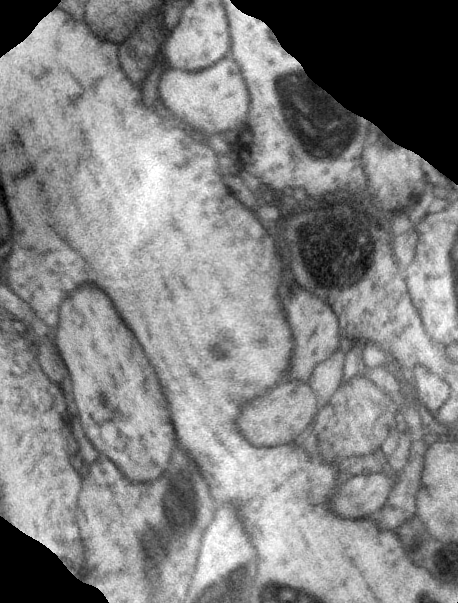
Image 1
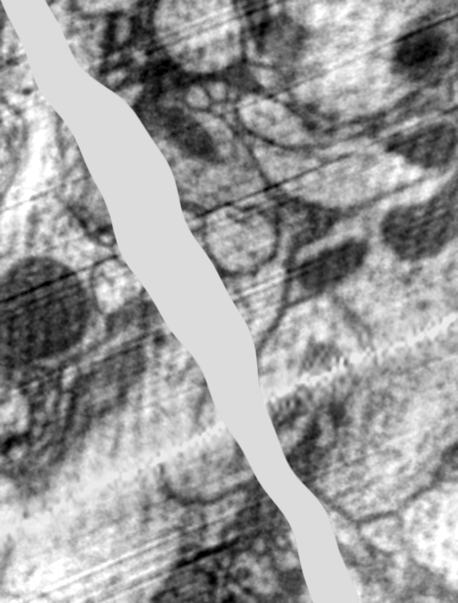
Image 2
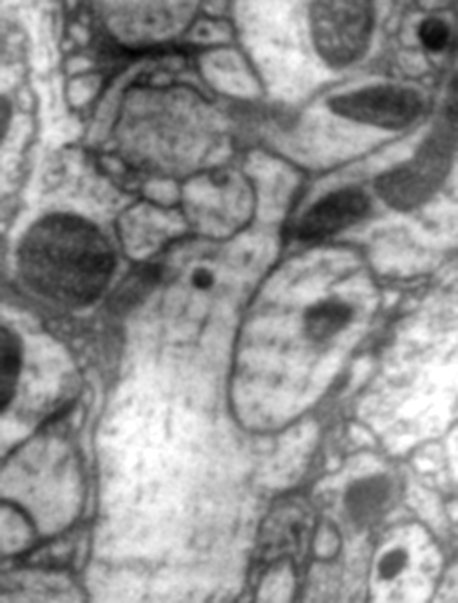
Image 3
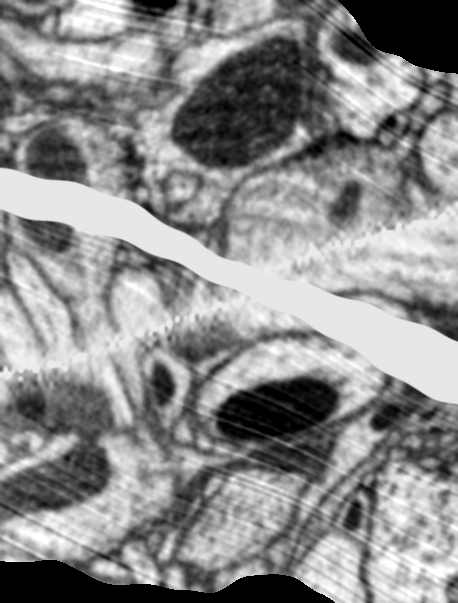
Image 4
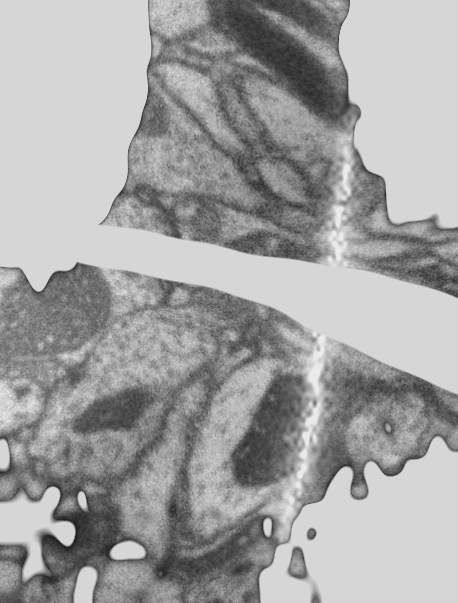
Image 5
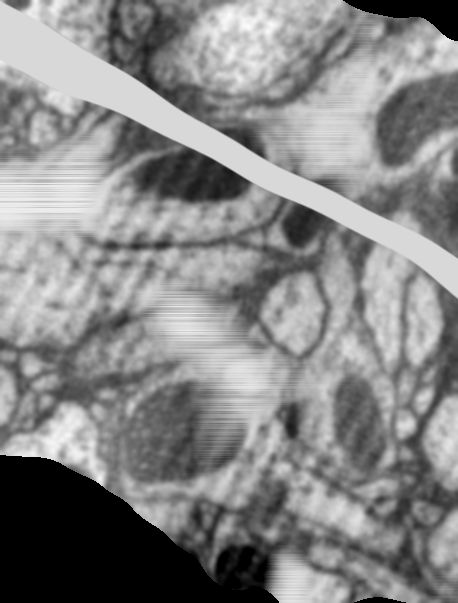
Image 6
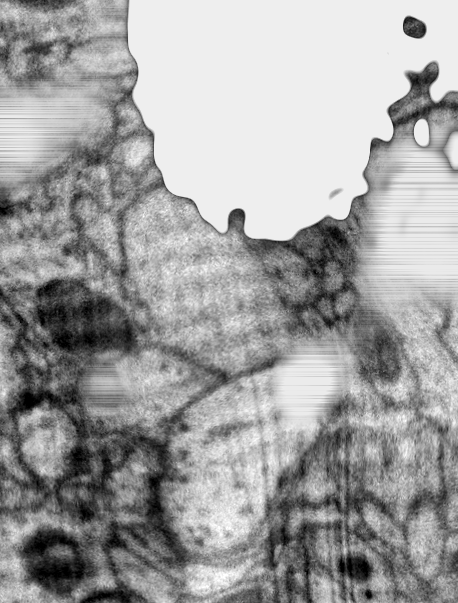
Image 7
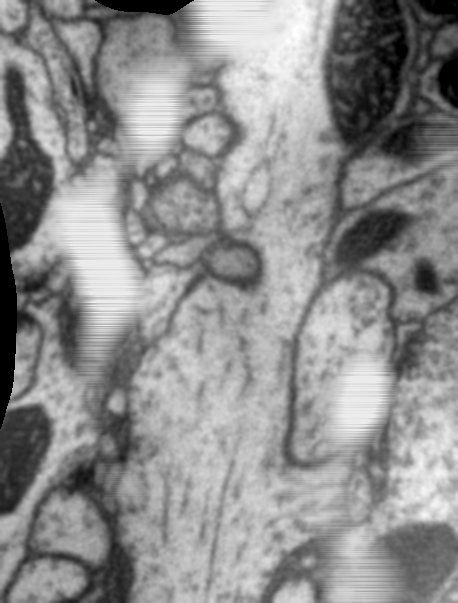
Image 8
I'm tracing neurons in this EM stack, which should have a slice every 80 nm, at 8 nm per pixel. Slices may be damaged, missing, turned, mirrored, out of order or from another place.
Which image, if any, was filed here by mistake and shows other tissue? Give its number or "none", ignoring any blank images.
7

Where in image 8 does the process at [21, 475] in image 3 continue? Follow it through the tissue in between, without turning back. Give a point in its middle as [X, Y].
[68, 525]

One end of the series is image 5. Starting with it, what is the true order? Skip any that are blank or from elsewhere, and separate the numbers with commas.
5, 4, 6, 2, 3, 1, 8

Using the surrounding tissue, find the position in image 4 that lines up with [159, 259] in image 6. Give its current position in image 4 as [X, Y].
[286, 322]

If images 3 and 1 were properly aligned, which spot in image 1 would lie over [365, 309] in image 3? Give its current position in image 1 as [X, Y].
[90, 419]

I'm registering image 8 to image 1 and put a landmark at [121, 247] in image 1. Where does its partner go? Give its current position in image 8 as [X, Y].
[232, 479]

